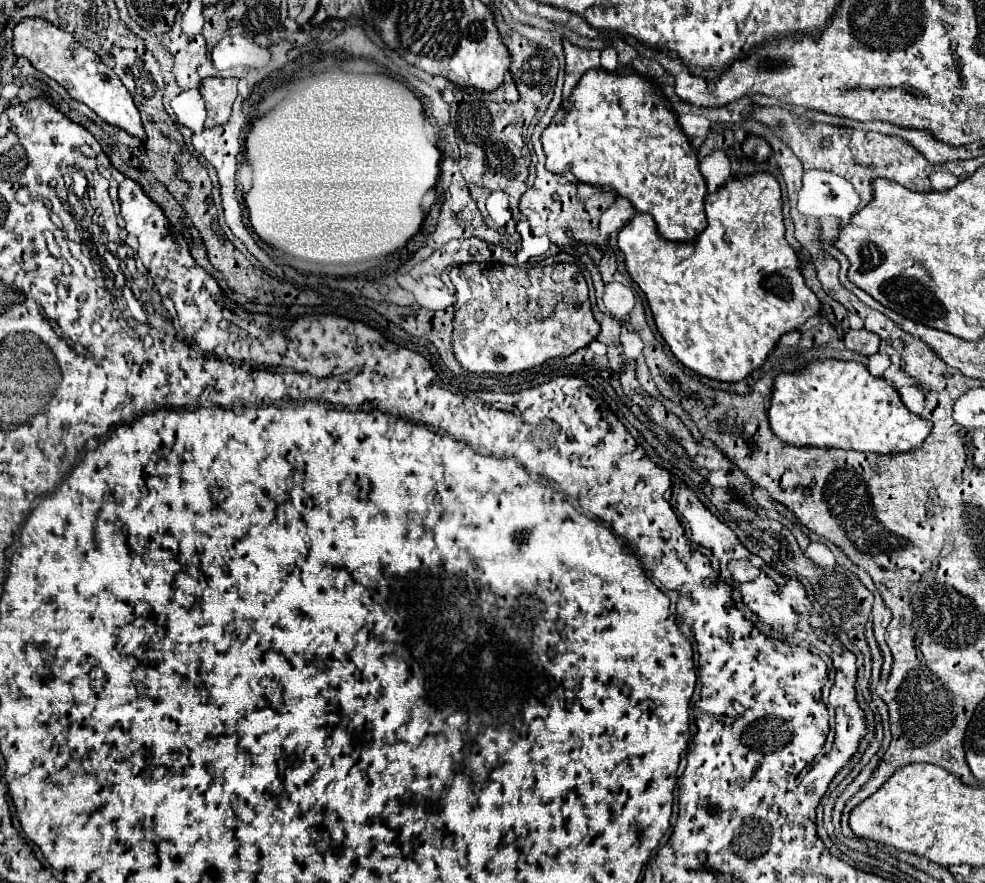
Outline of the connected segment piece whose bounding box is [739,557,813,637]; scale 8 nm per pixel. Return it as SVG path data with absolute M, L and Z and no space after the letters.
M759 557L759 567L757 567L757 569L759 569L761 573L759 573L759 577L757 577L755 581L741 583L741 585L739 585L739 591L741 591L741 595L743 595L743 601L745 601L745 603L749 605L749 609L751 609L753 613L757 613L759 619L761 619L765 625L769 625L773 631L785 633L787 637L795 635L795 633L797 633L797 625L799 625L799 621L801 621L801 617L803 617L803 611L813 609L813 605L811 605L811 601L809 601L809 597L807 597L807 593L805 593L805 587L803 587L797 579L785 577L785 575L777 573L777 571L775 571L773 567L769 567L761 557Z

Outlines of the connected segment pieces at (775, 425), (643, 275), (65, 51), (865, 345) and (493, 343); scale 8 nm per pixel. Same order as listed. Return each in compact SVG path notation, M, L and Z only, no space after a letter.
M817 359L795 371L781 371L775 377L769 421L773 433L789 445L809 445L809 447L843 447L855 451L871 453L903 453L921 447L925 437L931 431L931 421L911 413L897 389L893 389L885 379L873 377L863 363L857 361L839 361L839 359Z
M753 173L747 175L743 179L739 177L731 177L725 185L721 185L715 193L709 193L705 197L705 213L707 213L707 229L703 233L699 233L695 239L691 241L683 241L683 243L675 243L669 239L663 239L657 233L657 225L653 221L653 217L649 213L637 213L629 225L625 225L619 231L619 249L625 253L625 265L627 271L631 273L633 281L645 291L655 325L661 333L661 337L665 339L665 343L669 345L671 353L691 371L717 379L717 381L743 381L751 371L755 371L757 367L761 367L761 363L765 361L767 353L775 347L775 343L779 341L779 337L791 329L799 329L809 317L813 317L819 311L819 299L817 295L805 285L805 279L801 275L799 269L799 259L795 255L795 251L789 247L789 243L785 241L785 225L783 225L783 213L781 213L781 189L779 189L779 181L769 175L769 173Z
M23 19L15 27L13 33L15 33L15 37L13 37L15 55L29 59L31 65L37 71L49 75L59 85L63 85L75 101L85 103L105 123L115 125L115 127L127 131L129 135L139 137L141 141L147 139L145 129L141 125L139 109L135 107L129 91L123 87L119 77L97 59L97 55L93 51L79 45L69 33L61 31L59 27L55 27L55 25L51 25L49 21L43 21L43 19Z
M849 329L845 333L845 337L843 337L843 343L851 351L871 355L871 353L875 353L879 349L879 335L867 331L867 329L859 329L859 331Z
M465 263L455 265L449 273L455 285L455 319L453 319L453 353L457 361L473 373L515 373L537 367L553 357L567 357L587 347L599 333L599 323L591 313L589 287L581 269L573 263L545 267L511 267L499 263Z

